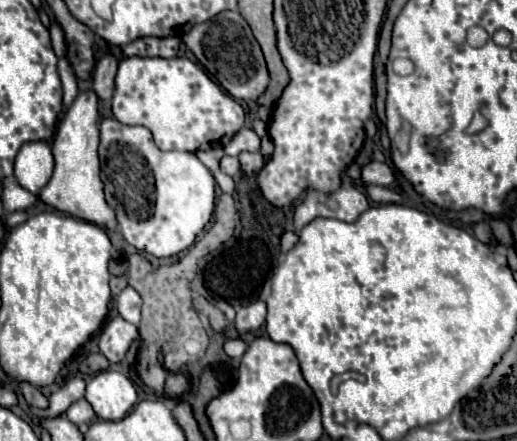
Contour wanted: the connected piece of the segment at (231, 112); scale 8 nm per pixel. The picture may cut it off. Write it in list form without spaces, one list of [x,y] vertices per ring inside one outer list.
[[[131,56],[123,58],[119,64],[119,72],[115,76],[115,94],[111,102],[113,116],[121,124],[129,126],[145,126],[153,132],[153,140],[161,150],[187,150],[197,152],[205,144],[223,146],[231,142],[231,138],[245,126],[245,110],[239,102],[235,102],[231,96],[221,92],[221,88],[201,70],[199,64],[191,62],[185,56],[177,58],[141,58]]]

